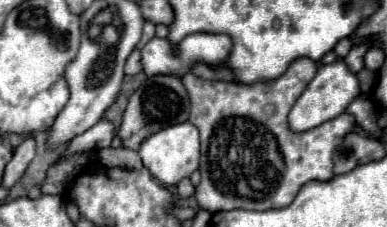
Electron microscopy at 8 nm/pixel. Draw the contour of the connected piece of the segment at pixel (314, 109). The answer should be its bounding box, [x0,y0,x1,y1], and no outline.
[288,59,360,131]

